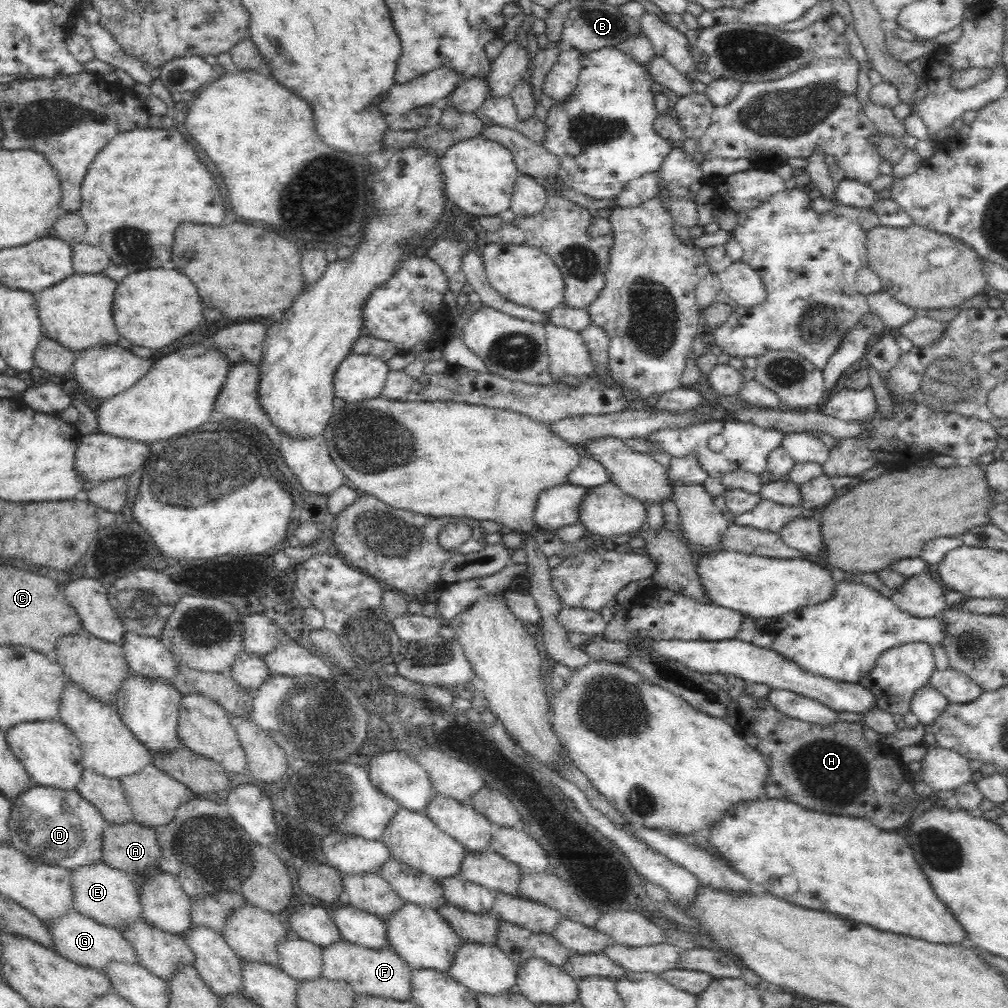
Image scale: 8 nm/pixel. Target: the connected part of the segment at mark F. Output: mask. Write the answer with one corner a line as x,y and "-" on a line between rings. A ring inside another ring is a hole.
340,940
321,949
322,978
332,982
344,982
356,995
384,998
385,1000
411,1001
412,972
408,964
388,948
372,950
358,944

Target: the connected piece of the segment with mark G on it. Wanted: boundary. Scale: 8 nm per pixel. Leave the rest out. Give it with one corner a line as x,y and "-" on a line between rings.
74,910
56,919
50,926
54,950
63,958
80,964
91,970
106,972
108,964
130,964
140,966
134,947
124,938
122,931
114,927
104,926
96,921
84,917

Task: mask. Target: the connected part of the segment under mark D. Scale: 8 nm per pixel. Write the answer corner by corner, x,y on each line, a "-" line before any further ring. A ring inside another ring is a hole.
32,785
26,792
11,800
9,820
10,844
36,862
64,867
70,872
102,861
105,820
98,809
80,797
77,789
63,791
52,787

